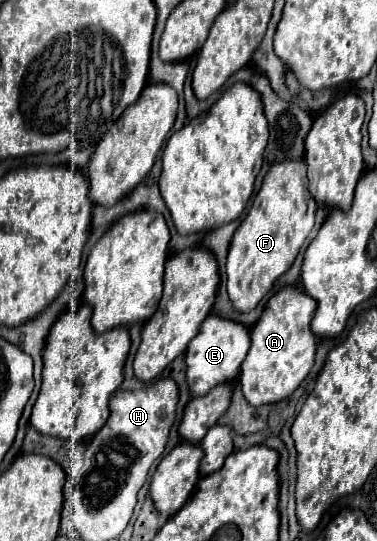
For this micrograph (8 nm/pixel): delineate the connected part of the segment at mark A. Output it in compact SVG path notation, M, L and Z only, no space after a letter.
M283 287L269 299L263 315L251 329L251 349L239 375L243 395L253 407L289 397L307 377L317 349L317 337L311 331L315 305L317 303L299 287Z

